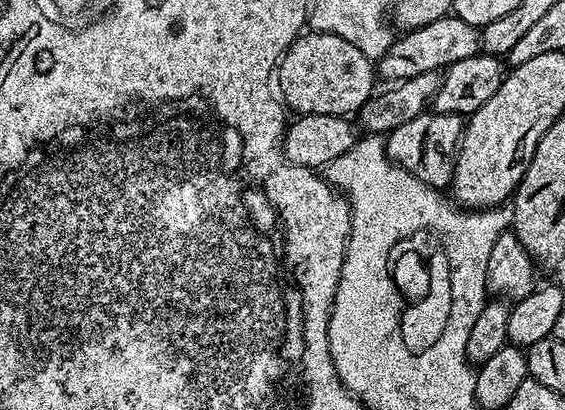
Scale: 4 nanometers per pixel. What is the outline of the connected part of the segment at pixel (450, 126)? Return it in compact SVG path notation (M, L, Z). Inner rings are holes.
M424 112L413 120L393 128L385 135L387 159L396 162L405 172L417 176L425 184L436 188L448 187L455 171L455 155L463 140L465 118L462 114Z

